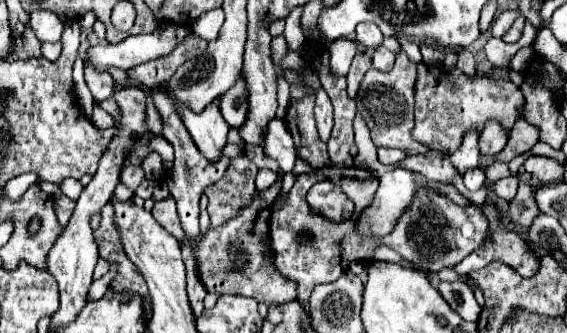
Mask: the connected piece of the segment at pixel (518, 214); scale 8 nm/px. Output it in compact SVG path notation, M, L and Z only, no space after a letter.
M525 180L519 184L517 196L509 204L509 216L515 224L521 224L523 228L531 226L531 218L537 218L541 214L539 206L535 206L535 190L533 180Z

